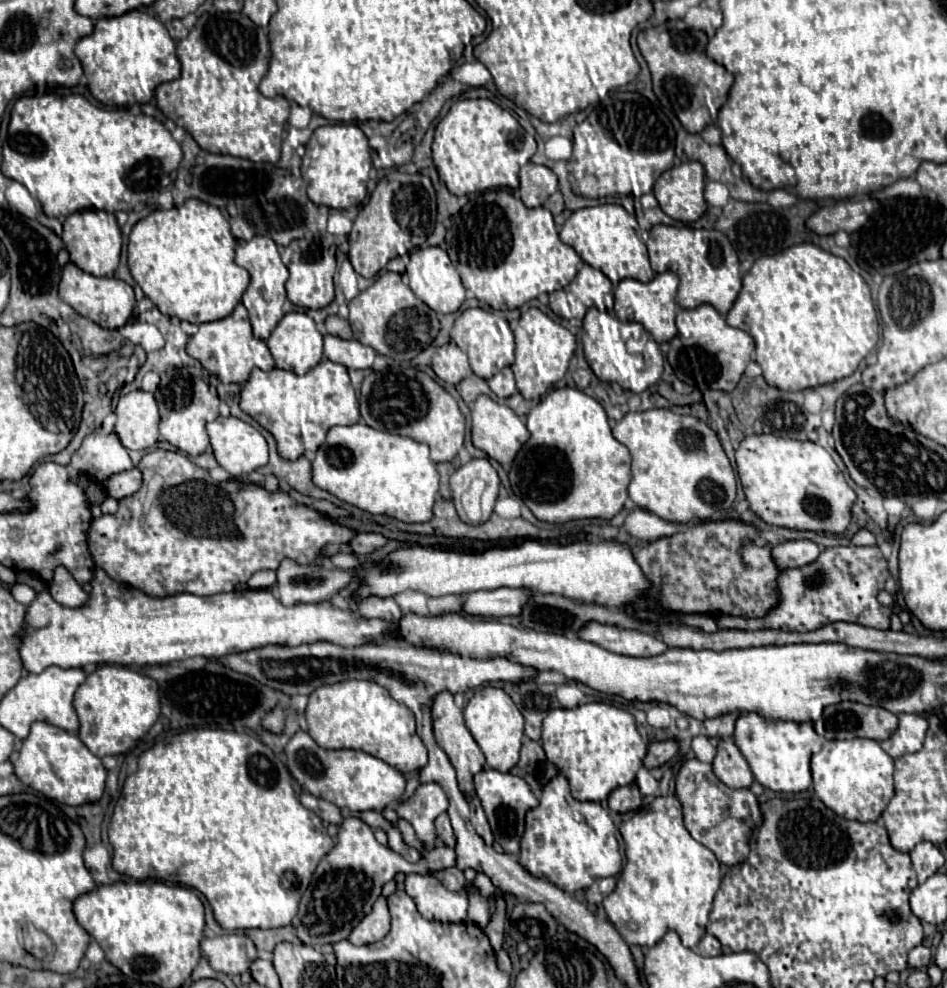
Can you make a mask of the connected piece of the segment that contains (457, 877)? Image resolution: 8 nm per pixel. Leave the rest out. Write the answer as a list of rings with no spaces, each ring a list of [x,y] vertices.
[[[443,869],[443,871],[437,871],[437,873],[433,873],[433,875],[435,875],[449,891],[461,891],[463,885],[467,883],[465,877],[463,877],[463,873],[457,871],[457,869]]]

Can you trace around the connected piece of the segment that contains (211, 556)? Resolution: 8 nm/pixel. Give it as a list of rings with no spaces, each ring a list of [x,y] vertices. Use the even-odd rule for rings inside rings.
[[[163,449],[147,453],[137,467],[143,473],[141,489],[121,499],[115,515],[103,515],[91,523],[89,551],[95,565],[117,583],[127,583],[151,597],[167,597],[169,593],[227,593],[235,585],[247,583],[259,569],[277,569],[285,557],[297,561],[297,565],[309,565],[319,553],[351,553],[349,541],[355,535],[351,529],[325,519],[305,505],[293,503],[283,491],[267,493],[251,481],[247,485],[233,481],[215,483],[205,469],[193,465],[185,455]]]

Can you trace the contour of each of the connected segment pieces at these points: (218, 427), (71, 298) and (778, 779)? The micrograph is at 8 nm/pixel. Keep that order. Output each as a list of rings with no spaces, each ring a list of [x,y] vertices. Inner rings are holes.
[[[217,417],[215,421],[207,423],[207,435],[211,439],[211,447],[215,453],[217,463],[233,477],[247,477],[251,471],[267,465],[267,441],[265,437],[249,423],[235,419],[235,417]]]
[[[67,263],[63,267],[59,295],[79,315],[91,319],[93,323],[97,323],[103,329],[119,329],[119,327],[127,325],[133,315],[133,307],[135,307],[135,293],[129,283],[115,279],[115,277],[93,277],[93,275],[81,271],[75,263]]]
[[[745,713],[737,719],[733,741],[747,759],[755,781],[771,791],[781,793],[799,793],[811,785],[809,761],[811,755],[817,753],[823,745],[823,739],[815,733],[811,723],[773,721],[761,717],[759,713]]]

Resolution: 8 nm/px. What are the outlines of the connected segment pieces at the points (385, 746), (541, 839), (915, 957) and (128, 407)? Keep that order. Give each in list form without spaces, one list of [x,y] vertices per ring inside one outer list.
[[[349,679],[315,689],[307,703],[307,725],[307,733],[323,749],[365,751],[401,773],[413,773],[427,765],[427,749],[415,733],[413,711],[389,697],[389,691],[377,683]]]
[[[555,775],[545,785],[539,807],[525,817],[519,863],[533,877],[543,877],[569,895],[587,889],[599,877],[617,875],[621,871],[621,853],[609,811],[599,803],[573,799],[565,775]]]
[[[917,945],[909,951],[909,967],[923,969],[931,963],[931,949],[927,945]]]
[[[139,389],[123,395],[115,415],[115,433],[127,449],[149,449],[159,441],[159,411],[153,393]]]

